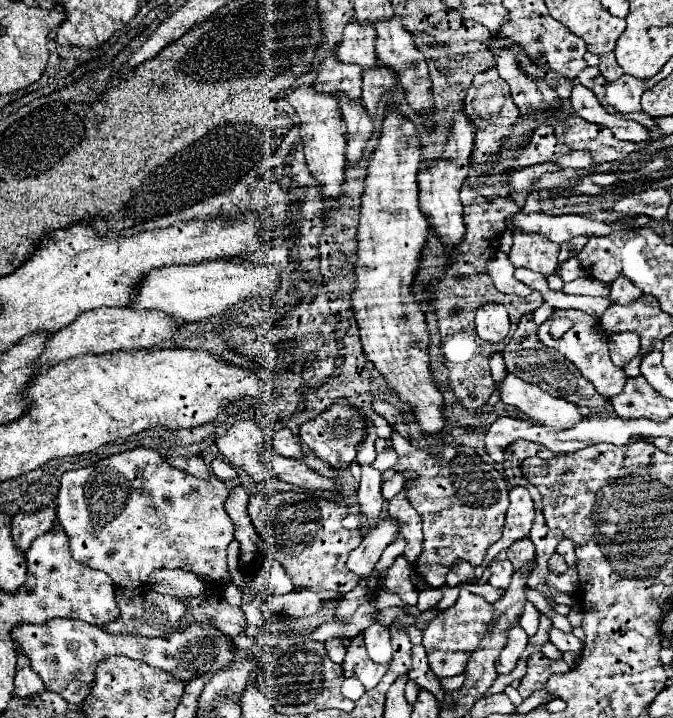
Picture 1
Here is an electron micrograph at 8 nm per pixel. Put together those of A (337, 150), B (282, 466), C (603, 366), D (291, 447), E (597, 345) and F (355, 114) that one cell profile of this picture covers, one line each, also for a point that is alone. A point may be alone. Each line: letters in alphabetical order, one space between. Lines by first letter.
A
B
C E
D
F

